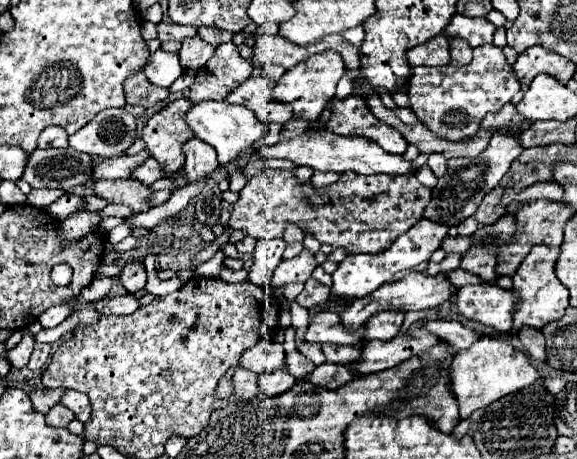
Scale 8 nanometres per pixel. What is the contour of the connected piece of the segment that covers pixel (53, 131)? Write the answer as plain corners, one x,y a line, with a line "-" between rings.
47,126
41,136
39,136
39,146
37,148
67,148
69,140
67,140
67,132
59,126

